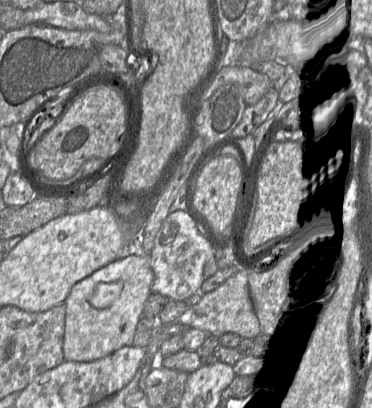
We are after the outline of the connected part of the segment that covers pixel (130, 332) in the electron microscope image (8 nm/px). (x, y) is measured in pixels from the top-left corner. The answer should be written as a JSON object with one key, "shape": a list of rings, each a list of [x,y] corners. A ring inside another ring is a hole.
{"shape":[[[137,237],[134,253],[110,262],[75,283],[65,300],[66,318],[63,343],[65,360],[90,362],[103,358],[126,345],[133,344],[138,321],[142,316],[145,302],[151,294],[153,280],[154,274],[151,268],[150,255],[138,249]]]}

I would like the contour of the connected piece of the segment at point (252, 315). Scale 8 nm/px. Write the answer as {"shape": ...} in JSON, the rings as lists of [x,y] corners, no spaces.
{"shape":[[[241,268],[218,288],[205,293],[197,304],[190,306],[175,321],[219,337],[229,332],[235,332],[242,337],[254,337],[263,333],[271,324],[266,320],[259,320],[251,299],[248,278],[249,269]]]}

